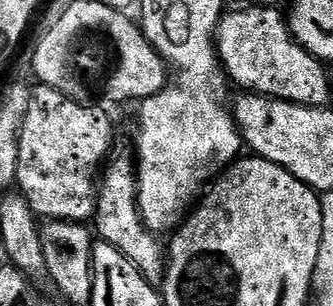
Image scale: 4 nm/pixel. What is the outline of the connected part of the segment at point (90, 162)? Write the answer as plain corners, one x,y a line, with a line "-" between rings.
43,84
37,88
18,132
17,188
39,219
89,222
94,215
96,178
116,135
110,117
94,105
77,105
73,96
58,89

